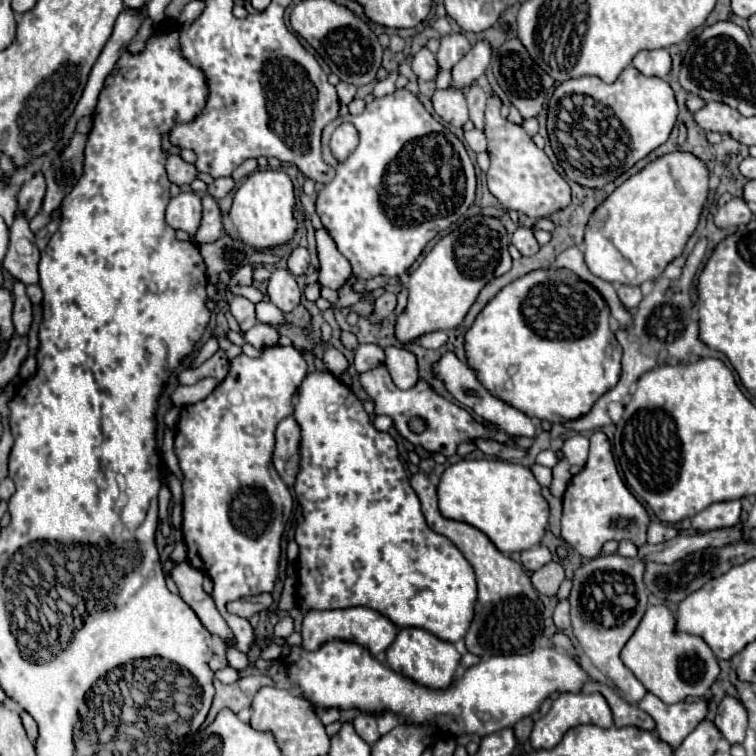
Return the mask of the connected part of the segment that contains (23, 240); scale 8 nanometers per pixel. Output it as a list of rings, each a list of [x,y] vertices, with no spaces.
[[[16,211],[14,223],[10,227],[10,247],[2,261],[2,267],[22,281],[24,285],[38,283],[38,261],[40,249],[34,243],[34,233],[28,225],[30,221],[24,217],[22,211]]]

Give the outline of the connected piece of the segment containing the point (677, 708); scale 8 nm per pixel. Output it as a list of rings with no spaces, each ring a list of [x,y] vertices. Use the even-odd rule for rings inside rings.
[[[646,693],[646,697],[638,703],[638,707],[644,709],[656,721],[658,737],[666,741],[672,749],[676,749],[684,741],[684,737],[706,717],[708,697],[696,699],[692,703],[666,705],[656,695]]]

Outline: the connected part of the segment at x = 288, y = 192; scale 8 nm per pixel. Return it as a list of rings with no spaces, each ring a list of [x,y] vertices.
[[[264,169],[248,175],[244,183],[238,187],[230,209],[230,219],[240,239],[246,245],[262,251],[262,249],[272,249],[276,245],[284,245],[294,237],[296,231],[294,207],[296,207],[296,199],[290,177],[280,169]]]

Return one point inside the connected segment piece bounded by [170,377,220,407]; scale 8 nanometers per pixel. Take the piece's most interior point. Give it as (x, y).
(183, 394)

